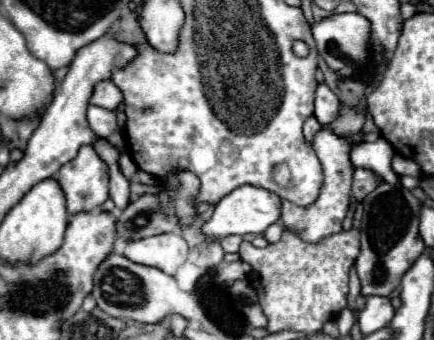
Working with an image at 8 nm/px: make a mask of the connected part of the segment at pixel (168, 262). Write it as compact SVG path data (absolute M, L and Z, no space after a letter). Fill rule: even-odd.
M163 233L137 241L127 241L123 255L139 265L149 265L175 275L177 267L187 259L189 247L179 233Z

